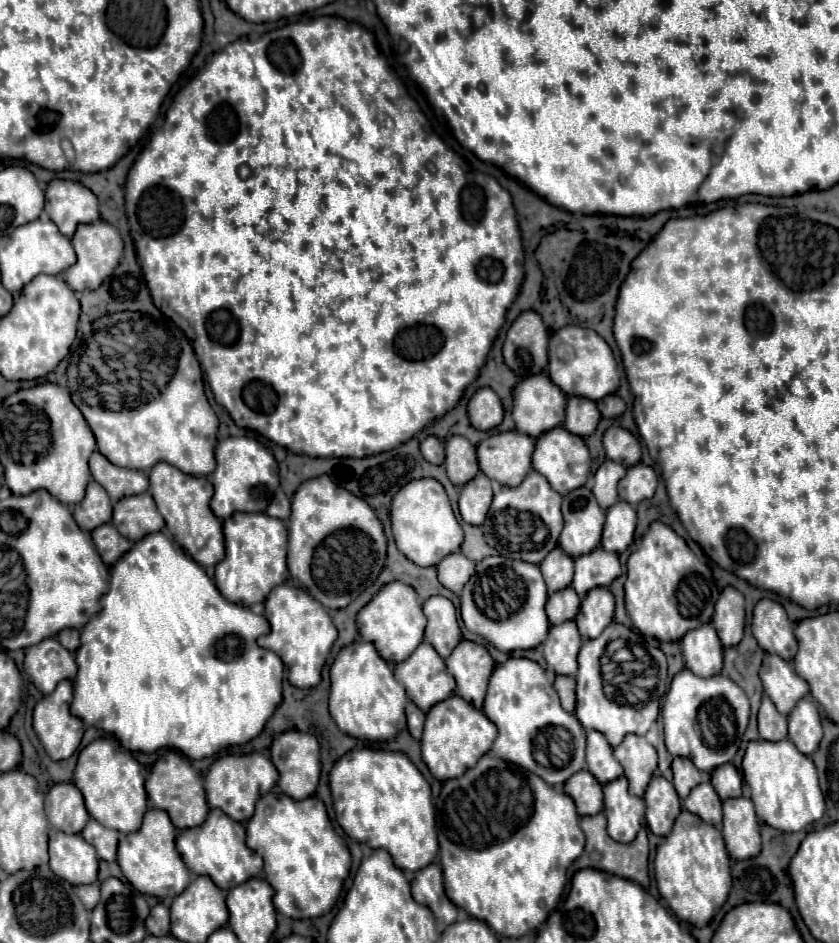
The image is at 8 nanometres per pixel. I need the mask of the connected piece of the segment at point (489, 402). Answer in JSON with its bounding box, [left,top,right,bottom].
[468,388,504,430]

